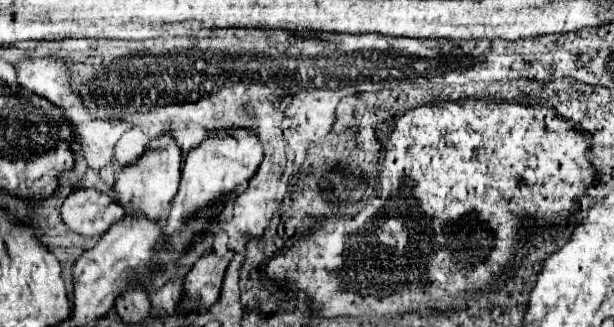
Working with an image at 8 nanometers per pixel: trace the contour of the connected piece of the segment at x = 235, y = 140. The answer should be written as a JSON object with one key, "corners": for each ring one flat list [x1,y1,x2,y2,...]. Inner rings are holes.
{"corners":[[236,129,230,135,212,135,206,137,200,145,190,149,184,159,182,169,182,181,178,195,172,199,170,215,164,223,164,235,172,235,182,225,184,217,190,217,190,213,210,207,210,203,216,203,218,199,224,199,228,195,236,195,240,185,244,181,250,181,258,167,262,163,262,143,258,135,250,129]]}

